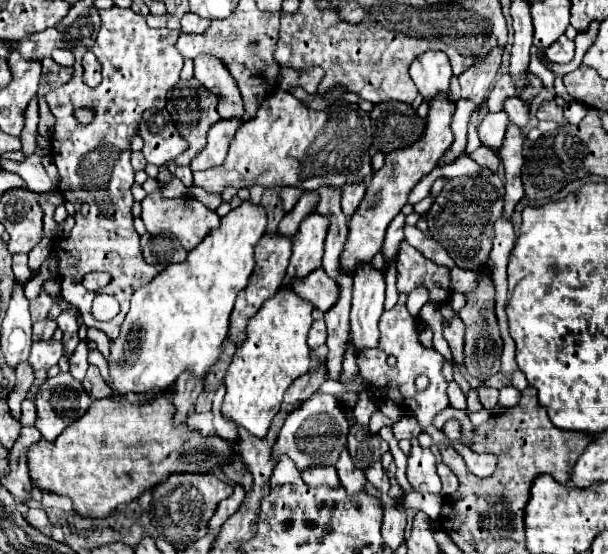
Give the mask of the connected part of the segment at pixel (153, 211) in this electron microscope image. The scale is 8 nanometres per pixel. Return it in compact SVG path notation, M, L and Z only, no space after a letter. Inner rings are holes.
M152 192L148 194L144 200L142 200L142 220L146 224L146 230L150 234L160 234L160 232L172 232L180 244L186 248L186 250L194 250L206 234L210 234L210 230L218 228L220 224L220 218L216 212L208 210L202 202L190 198L190 196L184 196L184 198L166 198L162 196L162 192ZM158 194L158 196L154 196Z

